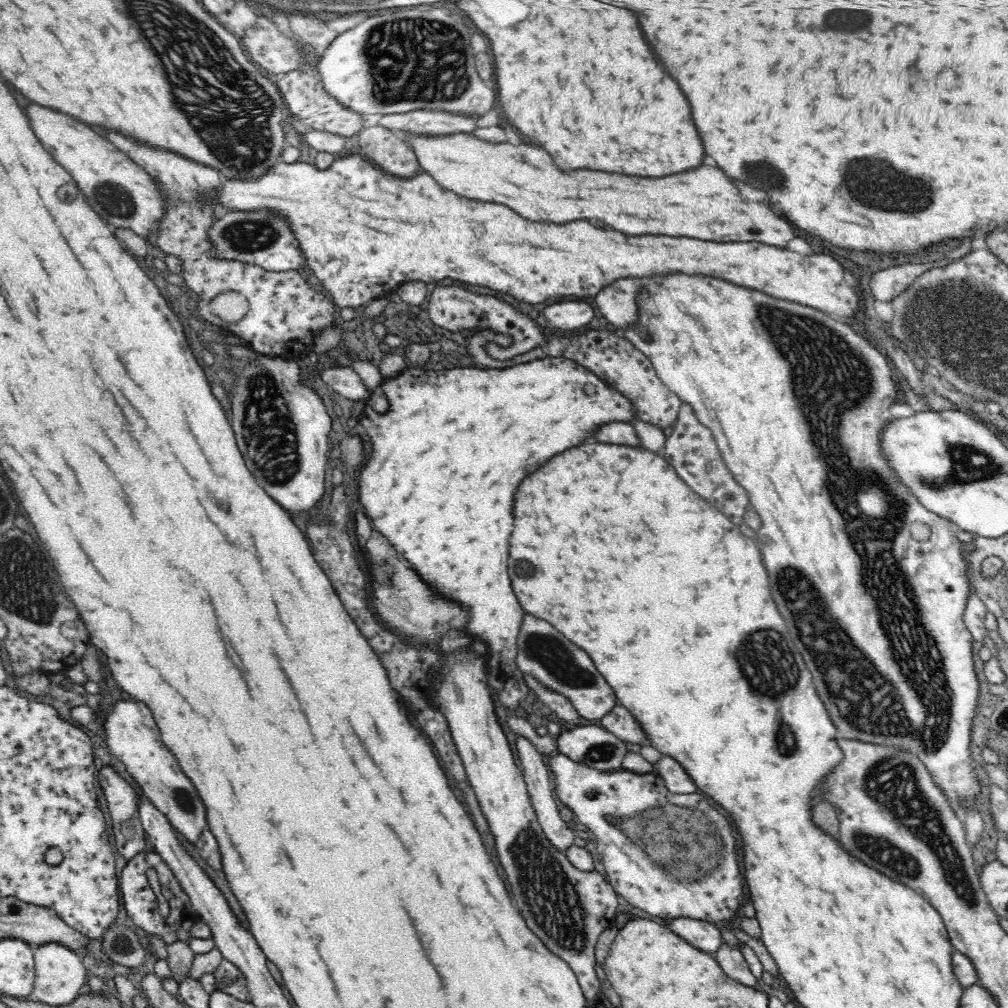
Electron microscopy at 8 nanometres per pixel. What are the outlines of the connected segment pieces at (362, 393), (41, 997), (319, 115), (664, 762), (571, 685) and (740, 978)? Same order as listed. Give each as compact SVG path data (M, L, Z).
M334 363L327 367L318 368L318 375L332 386L334 392L354 401L361 398L368 400L371 391L364 388L360 377L350 365Z
M58 942L39 944L33 952L35 960L35 979L31 998L49 1005L65 1005L78 997L78 991L87 978L82 955Z
M304 68L293 70L285 73L281 79L274 79L274 83L287 104L291 120L298 128L324 131L343 137L354 136L363 129L362 116L349 108L344 108L328 96L314 72L306 71Z
M661 757L653 765L653 773L664 781L664 785L672 794L694 794L699 792L694 783L690 781L690 777L686 775L686 770L674 758Z
M523 614L516 644L515 663L518 670L537 680L544 688L569 698L582 719L598 721L618 704L610 686L598 674L588 654L566 640L548 622Z
M724 941L718 945L717 951L712 955L728 976L745 986L754 987L757 978L752 974L746 959L736 947Z

